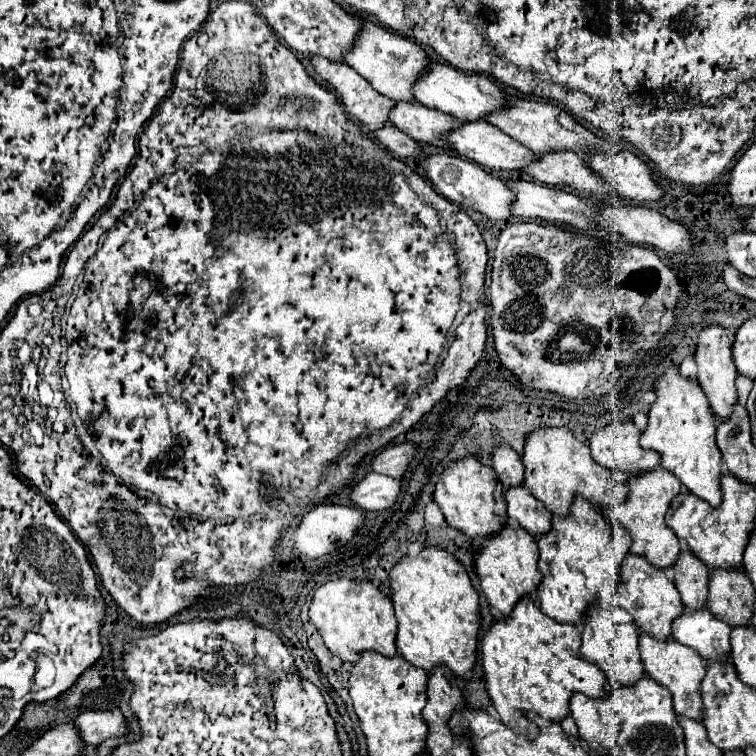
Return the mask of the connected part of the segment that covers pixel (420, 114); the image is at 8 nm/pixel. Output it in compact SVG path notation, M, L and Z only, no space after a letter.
M398 102L396 108L390 112L390 122L412 136L418 142L430 144L440 150L450 150L450 144L444 140L448 132L458 128L458 120L444 112L436 112L422 104L402 104Z

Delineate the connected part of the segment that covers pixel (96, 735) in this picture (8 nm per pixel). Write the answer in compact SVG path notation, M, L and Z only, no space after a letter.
M120 710L84 712L76 718L76 728L80 730L84 742L92 746L98 746L108 738L128 734L128 724Z

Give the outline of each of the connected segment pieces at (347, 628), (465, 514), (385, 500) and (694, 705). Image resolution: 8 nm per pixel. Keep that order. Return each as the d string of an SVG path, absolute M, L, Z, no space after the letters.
M332 580L314 592L310 620L320 630L326 648L344 662L354 664L362 652L374 650L382 656L396 656L396 616L390 598L368 580Z
M466 456L454 464L450 464L444 474L440 476L440 482L434 490L434 502L440 506L442 514L446 516L446 522L466 534L470 540L474 538L488 538L500 532L508 524L506 514L506 500L502 492L502 484L496 476L496 472L490 466L484 466L478 458Z
M368 472L366 478L352 488L352 502L362 510L386 510L400 494L400 480L376 472Z
M640 634L640 654L642 654L642 662L646 666L648 676L672 692L672 702L674 702L676 714L692 718L692 720L702 720L704 706L702 706L700 680L704 678L706 662L692 648L678 644L676 640L662 642L648 634Z

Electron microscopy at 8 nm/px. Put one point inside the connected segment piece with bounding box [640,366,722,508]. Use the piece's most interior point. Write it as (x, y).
(681, 429)

